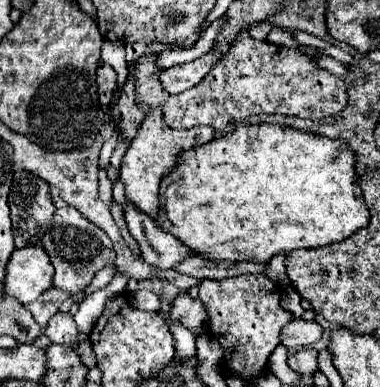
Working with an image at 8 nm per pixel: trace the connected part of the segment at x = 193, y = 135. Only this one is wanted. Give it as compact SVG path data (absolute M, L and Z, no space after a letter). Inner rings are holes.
M159 109L151 111L145 117L145 121L141 123L141 127L139 127L135 139L131 141L131 145L127 147L123 163L119 167L119 177L121 177L121 183L125 185L127 199L133 201L133 205L137 205L137 209L141 209L141 213L149 213L149 217L153 217L153 221L157 223L161 179L167 173L171 173L171 169L175 169L175 165L179 163L181 153L213 141L213 137L215 137L213 133L215 131L211 127L193 127L189 131L171 129L169 125L163 123Z

